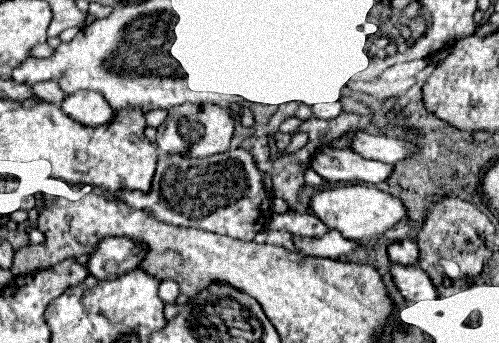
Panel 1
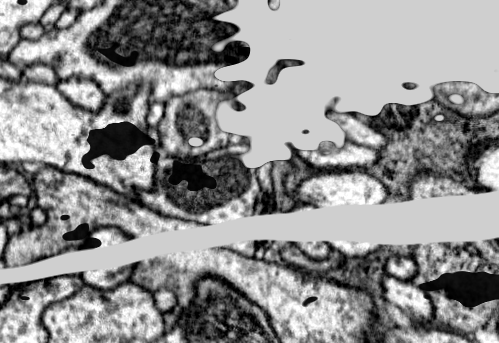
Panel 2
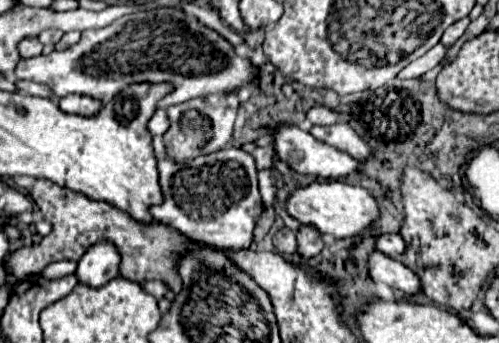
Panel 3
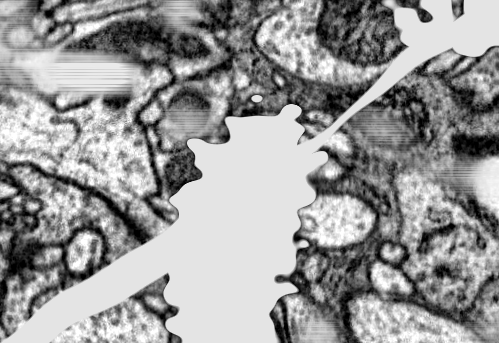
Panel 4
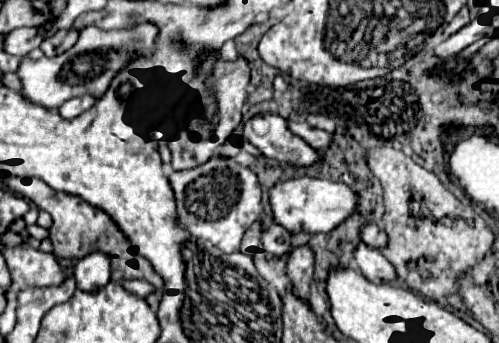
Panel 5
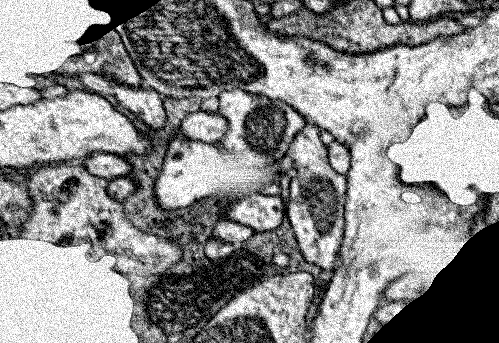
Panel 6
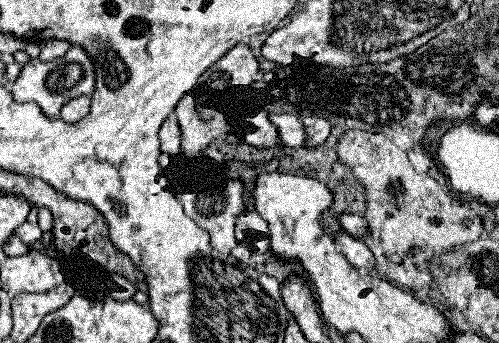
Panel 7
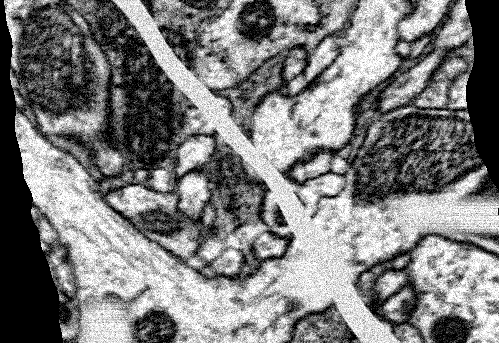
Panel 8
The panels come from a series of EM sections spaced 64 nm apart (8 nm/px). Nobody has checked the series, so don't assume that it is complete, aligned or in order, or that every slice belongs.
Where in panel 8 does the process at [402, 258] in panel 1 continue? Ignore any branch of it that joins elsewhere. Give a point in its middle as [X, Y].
[297, 60]

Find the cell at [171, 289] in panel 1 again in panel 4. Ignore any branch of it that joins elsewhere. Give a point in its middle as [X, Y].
[159, 304]

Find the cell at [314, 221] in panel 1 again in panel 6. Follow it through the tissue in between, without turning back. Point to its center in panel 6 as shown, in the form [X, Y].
[145, 103]

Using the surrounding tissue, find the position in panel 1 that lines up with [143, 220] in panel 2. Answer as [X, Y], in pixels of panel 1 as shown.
[145, 230]

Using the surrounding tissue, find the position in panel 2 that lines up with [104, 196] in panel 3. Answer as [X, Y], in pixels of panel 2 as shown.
[102, 185]

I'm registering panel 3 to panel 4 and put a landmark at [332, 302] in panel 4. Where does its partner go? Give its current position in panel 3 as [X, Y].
[324, 291]

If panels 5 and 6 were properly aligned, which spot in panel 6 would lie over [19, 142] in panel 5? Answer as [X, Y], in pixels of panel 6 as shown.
[456, 65]

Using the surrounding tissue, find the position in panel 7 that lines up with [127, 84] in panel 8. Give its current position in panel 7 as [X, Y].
[358, 70]

